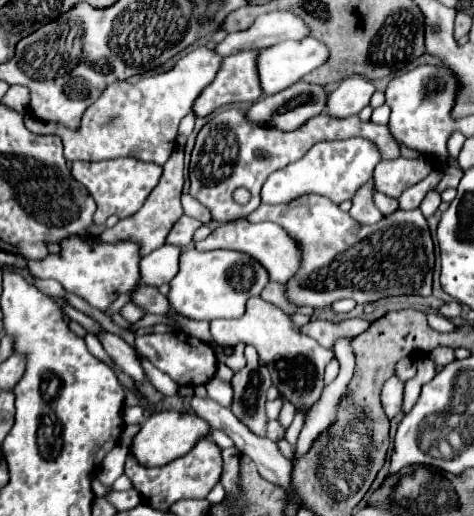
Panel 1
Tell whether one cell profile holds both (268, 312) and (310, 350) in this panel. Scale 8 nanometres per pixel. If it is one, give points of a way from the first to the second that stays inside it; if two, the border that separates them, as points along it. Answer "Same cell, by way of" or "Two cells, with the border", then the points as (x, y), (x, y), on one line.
Same cell, by way of (284, 339)

